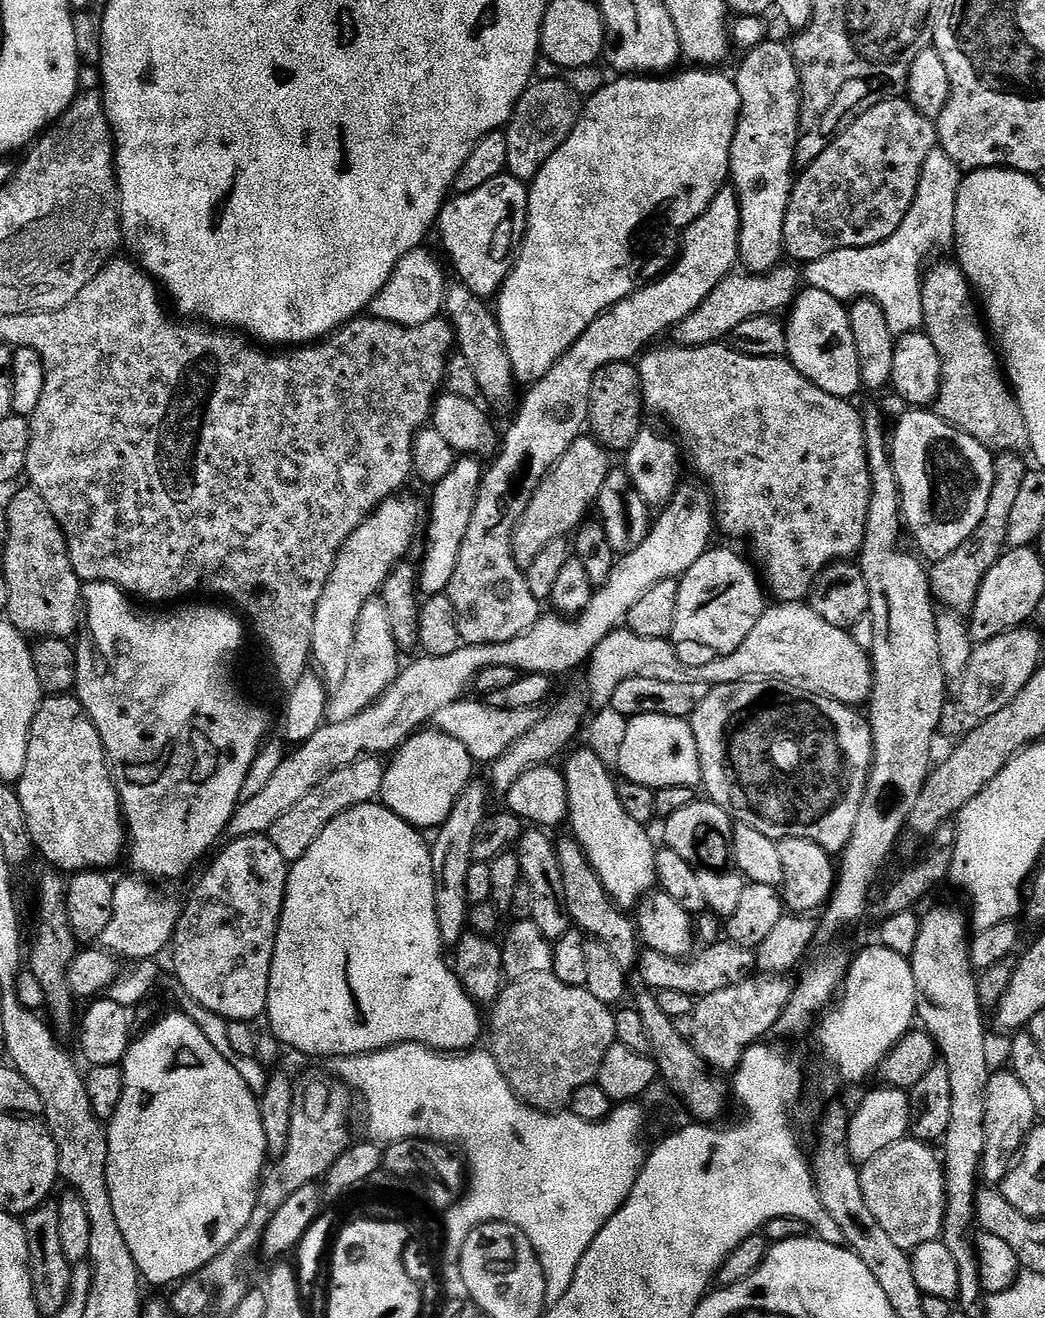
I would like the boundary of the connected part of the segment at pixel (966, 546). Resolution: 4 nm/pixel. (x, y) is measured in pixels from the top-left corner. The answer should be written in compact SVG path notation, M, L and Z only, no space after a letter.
M1006 452L995 457L996 477L994 478L994 490L990 494L990 506L986 508L986 518L946 558L935 561L930 568L933 597L945 609L967 613L974 606L978 598L978 592L986 574L990 574L990 568L994 562L998 562L1000 555L1008 548L1008 531L1010 530L1010 514L1014 514L1014 502L1018 502L1018 490L1022 490L1022 478L1026 471L1025 457L1015 452Z

